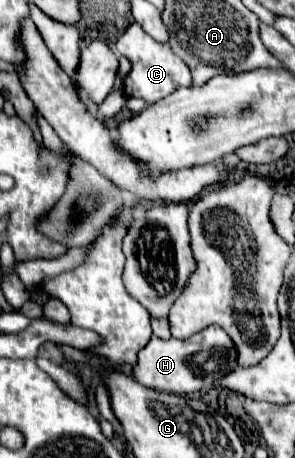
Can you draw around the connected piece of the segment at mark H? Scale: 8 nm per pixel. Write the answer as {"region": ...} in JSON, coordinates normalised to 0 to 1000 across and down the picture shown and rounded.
{"region":[[[705,710],[678,727],[658,727],[637,740],[536,740],[515,736],[502,753],[468,771],[468,793],[447,806],[447,823],[515,849],[637,862],[725,841],[725,832],[753,828],[773,810],[807,801],[800,758],[786,740],[739,710]]]}

